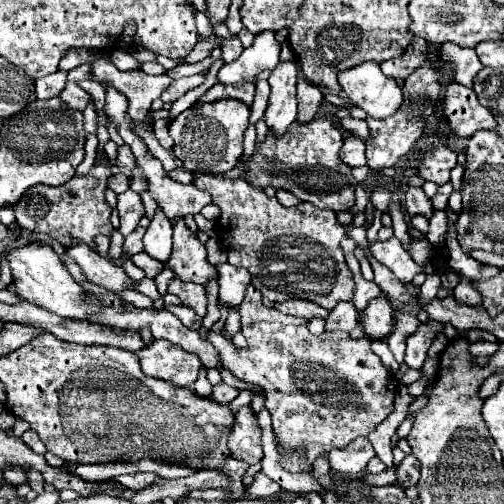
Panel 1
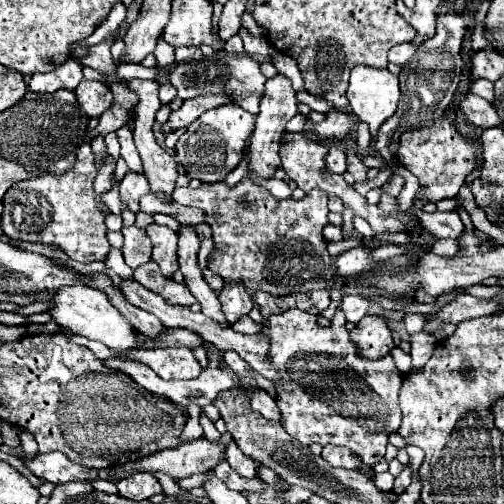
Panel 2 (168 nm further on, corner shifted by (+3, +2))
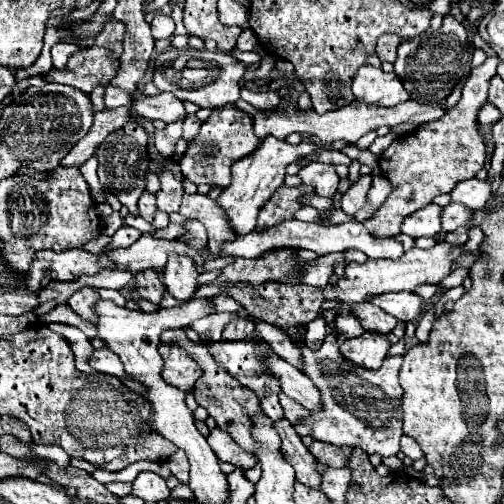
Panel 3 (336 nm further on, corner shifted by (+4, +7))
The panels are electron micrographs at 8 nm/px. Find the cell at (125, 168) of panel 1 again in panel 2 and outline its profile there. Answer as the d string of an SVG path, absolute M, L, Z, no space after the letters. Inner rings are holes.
M127 172L125 178L121 180L119 194L121 202L125 202L131 212L139 212L139 198L149 194L147 176L143 172Z

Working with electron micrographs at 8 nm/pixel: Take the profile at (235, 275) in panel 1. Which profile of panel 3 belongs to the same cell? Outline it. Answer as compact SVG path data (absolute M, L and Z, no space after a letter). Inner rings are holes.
M240 309L238 315L240 315L240 317L224 329L224 333L222 333L222 341L246 341L248 335L256 329L256 327L252 325L252 321L246 319L246 315L248 315L246 309Z

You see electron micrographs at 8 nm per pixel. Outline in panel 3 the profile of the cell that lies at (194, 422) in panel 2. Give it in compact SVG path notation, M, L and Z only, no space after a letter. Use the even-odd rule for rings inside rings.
M176 451L176 453L170 457L168 467L170 467L172 475L176 475L182 485L188 483L188 461L186 461L186 453Z

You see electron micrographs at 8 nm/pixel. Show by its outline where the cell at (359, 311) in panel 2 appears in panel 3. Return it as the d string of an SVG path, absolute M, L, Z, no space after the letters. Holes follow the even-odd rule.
M386 293L370 299L372 305L378 305L398 321L414 321L422 313L422 299L416 293Z

